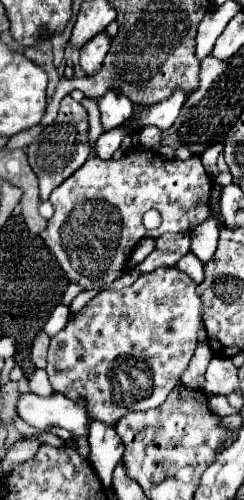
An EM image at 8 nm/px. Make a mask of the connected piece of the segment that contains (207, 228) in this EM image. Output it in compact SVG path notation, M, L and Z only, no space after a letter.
M212 211L210 219L206 219L204 223L200 223L192 233L190 233L190 239L192 239L192 247L190 251L194 255L198 255L204 263L208 259L212 259L214 251L216 251L216 243L218 243L218 233L220 233L220 217L216 211Z

